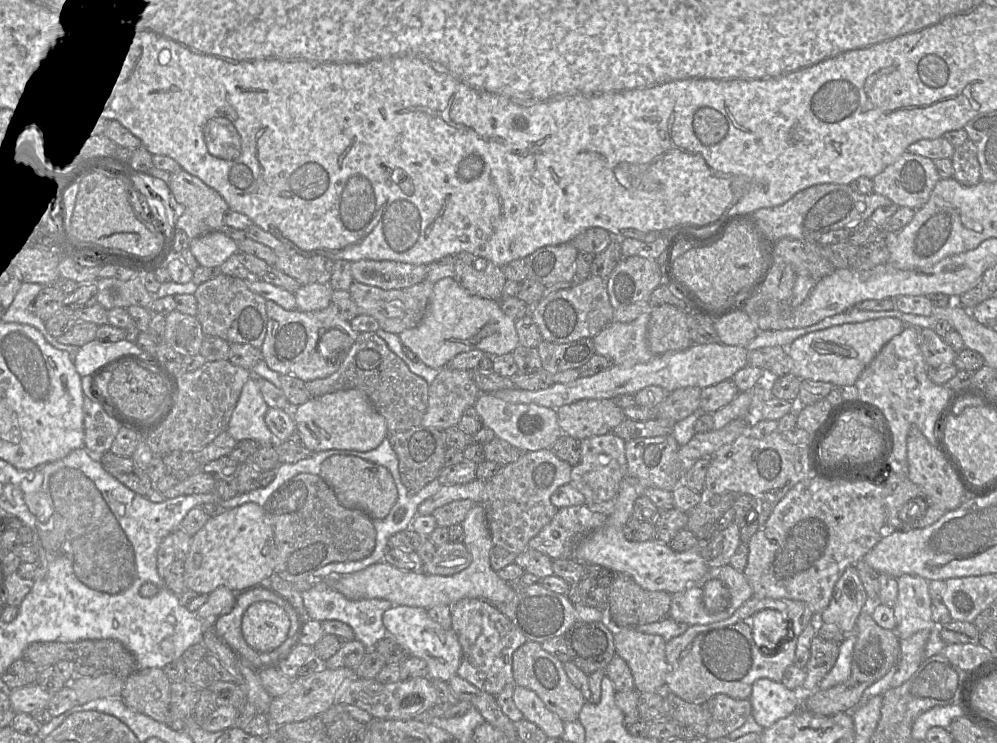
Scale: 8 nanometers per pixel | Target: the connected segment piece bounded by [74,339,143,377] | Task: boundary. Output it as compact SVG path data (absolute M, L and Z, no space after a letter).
M95 339L79 348L74 365L81 377L95 376L97 370L124 354L141 352L135 343L126 339L117 342Z

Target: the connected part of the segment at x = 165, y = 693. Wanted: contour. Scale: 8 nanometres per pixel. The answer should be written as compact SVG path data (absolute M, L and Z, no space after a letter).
M162 668L138 669L126 678L121 699L131 710L170 726L171 684Z

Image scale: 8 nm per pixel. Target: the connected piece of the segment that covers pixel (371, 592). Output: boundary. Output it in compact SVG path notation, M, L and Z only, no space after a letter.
M475 504L462 525L463 543L470 552L472 561L466 569L456 574L440 576L404 572L382 560L364 570L328 578L326 582L350 600L384 599L396 606L420 607L426 610L439 605L452 606L465 598L481 599L495 606L510 602L514 597L512 585L501 579L490 565L490 551L494 545L483 505Z

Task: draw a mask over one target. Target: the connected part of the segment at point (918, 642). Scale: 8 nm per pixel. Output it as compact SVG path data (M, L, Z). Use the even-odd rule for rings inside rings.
M924 629L907 639L900 639L898 669L891 681L890 688L901 686L917 671L924 660L924 649L930 633L930 630Z

